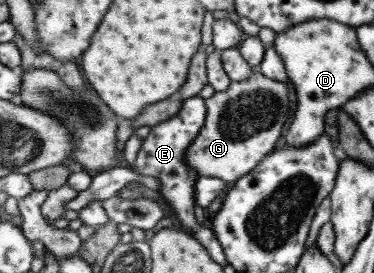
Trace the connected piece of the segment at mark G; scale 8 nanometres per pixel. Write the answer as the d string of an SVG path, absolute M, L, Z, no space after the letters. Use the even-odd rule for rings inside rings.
M257 69L248 80L232 81L228 90L215 91L206 102L207 122L187 151L187 163L200 177L239 181L276 150L290 118L290 88Z

